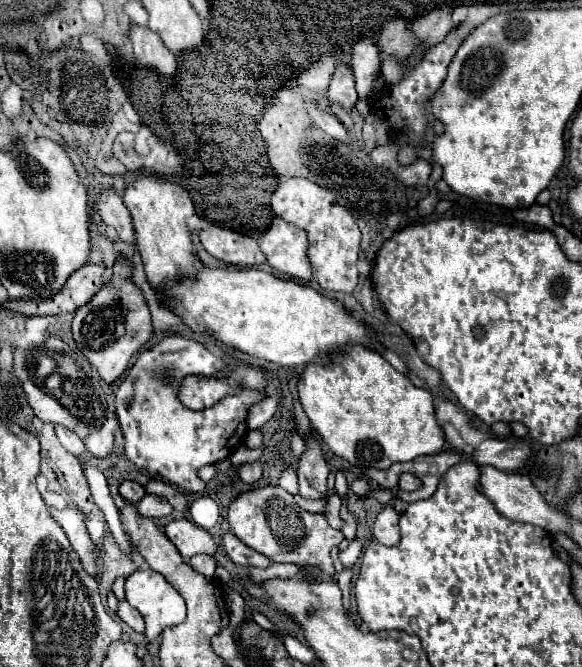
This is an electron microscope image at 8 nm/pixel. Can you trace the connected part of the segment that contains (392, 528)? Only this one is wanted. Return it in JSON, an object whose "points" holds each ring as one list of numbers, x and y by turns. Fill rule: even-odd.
{"points":[[387,505,375,519,373,537,383,545,397,545,399,541,399,515,397,511]]}

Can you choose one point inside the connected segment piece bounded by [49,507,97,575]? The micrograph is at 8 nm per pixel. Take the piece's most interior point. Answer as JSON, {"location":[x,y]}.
{"location":[71,520]}

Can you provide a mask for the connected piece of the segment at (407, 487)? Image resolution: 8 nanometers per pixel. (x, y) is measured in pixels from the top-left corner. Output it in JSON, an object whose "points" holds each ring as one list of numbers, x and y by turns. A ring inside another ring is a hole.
{"points":[[403,473,403,475,399,477,399,489,403,489,403,491,415,491,415,489,419,489,419,487,421,487,419,477,415,477,415,475,411,475,411,473]]}

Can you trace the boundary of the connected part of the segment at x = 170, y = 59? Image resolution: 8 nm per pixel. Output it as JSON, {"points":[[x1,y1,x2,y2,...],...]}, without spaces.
{"points":[[131,25,129,39,133,43,135,59,141,65,155,67,159,73,171,77,175,75,175,55,165,49,161,37,145,25]]}

